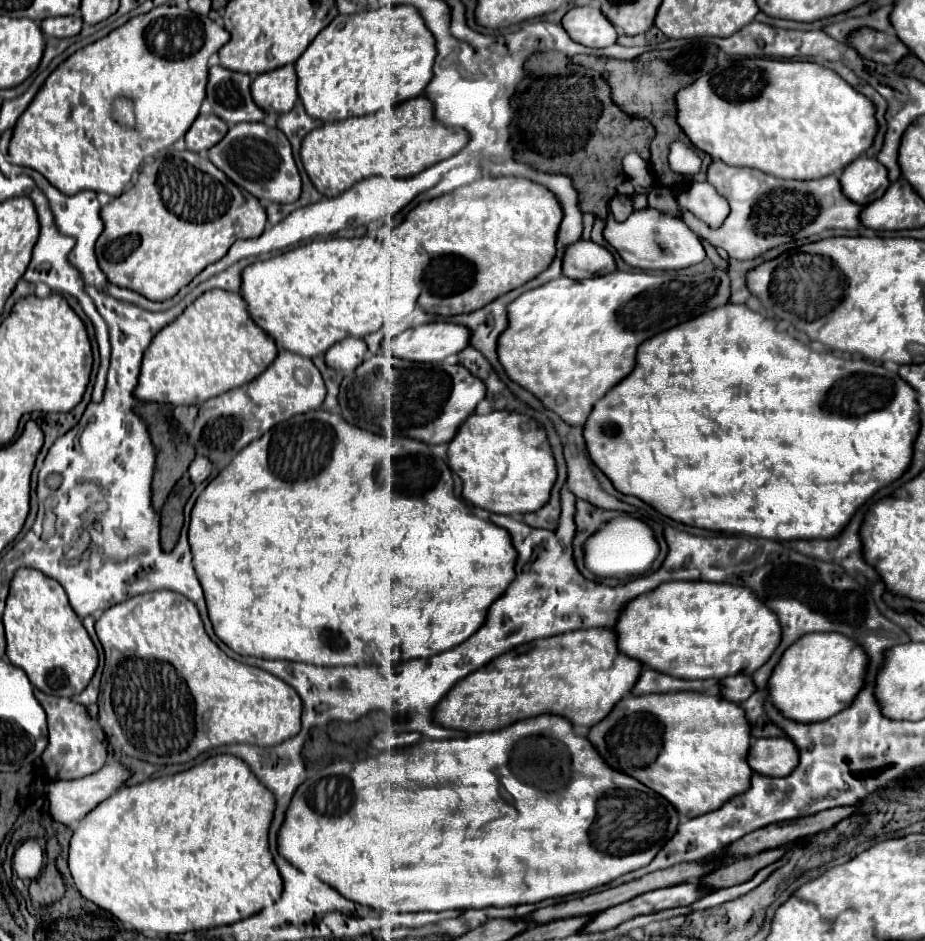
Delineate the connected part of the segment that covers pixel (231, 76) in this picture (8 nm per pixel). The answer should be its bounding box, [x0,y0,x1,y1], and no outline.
[206,55,266,125]

